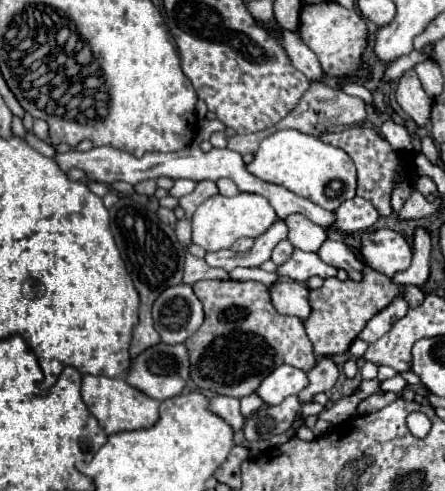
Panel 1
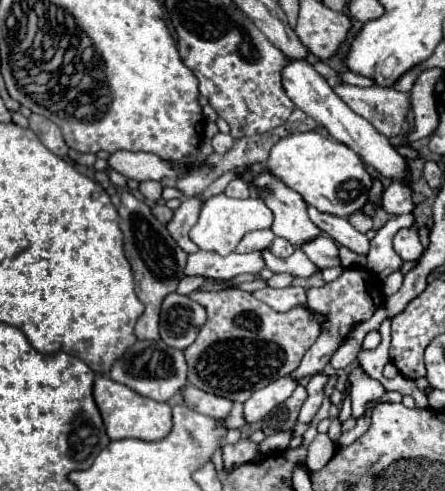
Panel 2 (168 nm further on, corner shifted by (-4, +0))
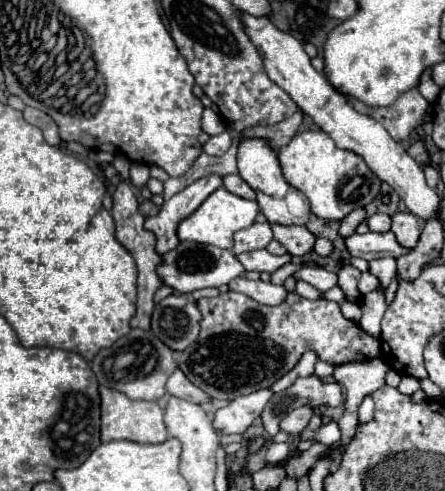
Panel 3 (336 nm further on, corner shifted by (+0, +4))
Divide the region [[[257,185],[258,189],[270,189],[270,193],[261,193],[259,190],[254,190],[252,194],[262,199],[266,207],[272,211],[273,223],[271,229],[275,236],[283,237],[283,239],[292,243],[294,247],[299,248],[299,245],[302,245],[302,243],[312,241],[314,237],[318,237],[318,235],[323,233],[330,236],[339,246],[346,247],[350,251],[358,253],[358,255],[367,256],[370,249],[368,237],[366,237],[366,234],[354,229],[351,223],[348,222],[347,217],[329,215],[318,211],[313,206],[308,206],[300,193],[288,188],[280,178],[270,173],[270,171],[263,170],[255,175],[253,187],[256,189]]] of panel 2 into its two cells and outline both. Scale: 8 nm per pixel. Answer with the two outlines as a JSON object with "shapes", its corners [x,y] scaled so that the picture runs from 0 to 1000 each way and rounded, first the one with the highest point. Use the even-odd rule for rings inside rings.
{"shapes":[[[[591,346],[573,356],[569,381],[575,385],[578,377],[580,385],[607,385],[607,393],[587,393],[582,387],[571,387],[566,395],[589,405],[598,422],[611,430],[613,454],[609,466],[618,481],[636,483],[636,487],[656,495],[661,503],[672,505],[672,499],[679,499],[679,495],[701,491],[706,483],[724,477],[719,466],[699,450],[692,428],[694,420],[674,393],[647,383],[629,363],[600,346]]],[[[694,420],[692,428],[699,450],[726,477],[742,481],[762,501],[778,503],[804,519],[825,521],[831,507],[827,483],[796,466],[780,442],[724,434],[703,420]]]]}

